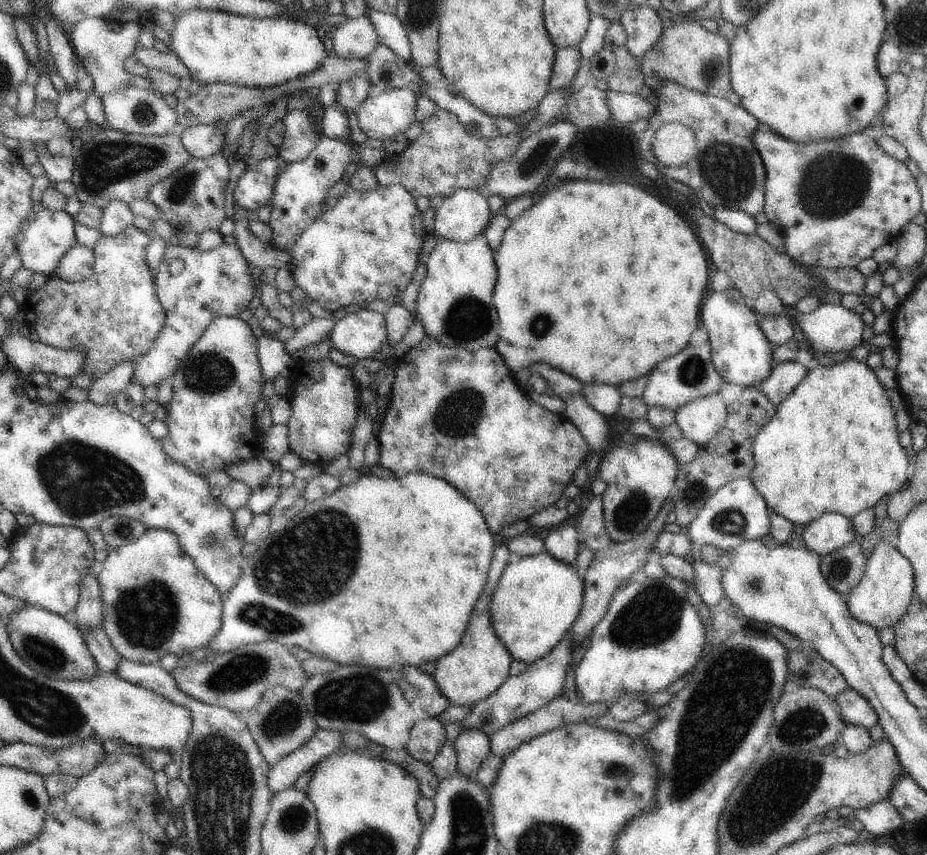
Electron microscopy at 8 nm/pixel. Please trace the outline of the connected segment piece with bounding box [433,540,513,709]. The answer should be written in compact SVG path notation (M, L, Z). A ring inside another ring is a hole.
M507 540L500 541L495 546L484 592L472 610L472 618L469 620L468 628L466 628L460 644L450 654L446 654L436 662L436 672L434 672L433 678L440 688L440 692L448 698L450 705L469 706L473 709L478 702L486 700L490 694L494 694L510 676L512 656L506 646L500 642L500 638L496 636L494 624L490 618L492 596L509 564L510 548L507 546Z

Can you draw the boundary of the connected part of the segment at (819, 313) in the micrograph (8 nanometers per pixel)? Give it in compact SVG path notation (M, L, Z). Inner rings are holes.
M821 305L818 310L814 310L814 312L810 314L800 314L794 307L786 308L783 306L783 314L786 314L794 323L798 324L802 329L803 338L803 346L807 348L810 352L820 352L820 354L836 354L837 351L849 351L846 354L851 353L853 349L860 345L863 340L862 334L864 332L864 328L866 325L864 324L859 313L856 313L853 310L847 310L841 305L833 306L833 305Z

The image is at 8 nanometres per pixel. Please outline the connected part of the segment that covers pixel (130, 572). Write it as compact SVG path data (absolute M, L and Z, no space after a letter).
M147 528L144 535L140 536L136 542L123 545L122 547L109 549L109 552L110 553L106 556L104 563L99 565L97 574L103 602L101 607L101 612L103 614L102 628L106 632L106 635L112 646L114 646L116 652L120 654L120 657L138 664L158 664L160 659L168 654L178 654L182 656L190 655L191 652L207 646L212 641L212 638L218 634L223 614L224 595L220 590L216 590L216 586L212 585L206 578L204 578L204 576L202 576L202 574L200 574L200 570L196 570L196 564L192 562L192 559L188 558L188 554L184 554L181 550L176 534L173 534L170 530L166 529Z

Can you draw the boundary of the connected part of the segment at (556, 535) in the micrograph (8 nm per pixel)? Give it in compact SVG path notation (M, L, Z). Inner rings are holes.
M572 520L552 528L543 534L544 549L552 556L556 556L560 562L566 562L570 566L576 565L576 558L579 555L580 539L578 530Z

